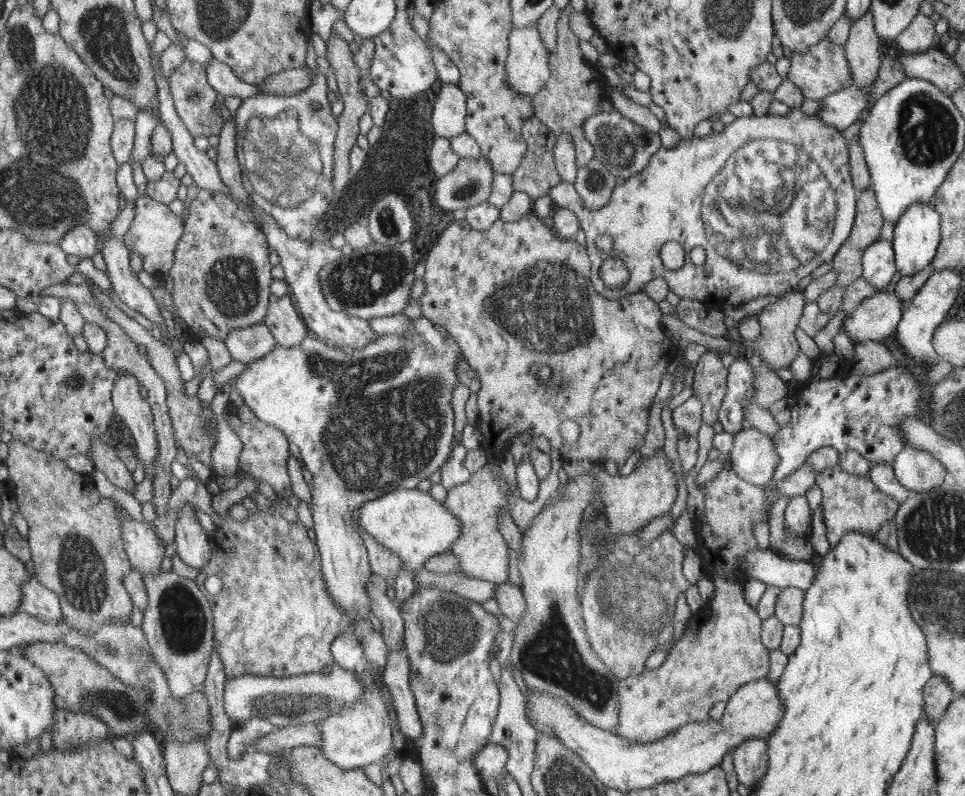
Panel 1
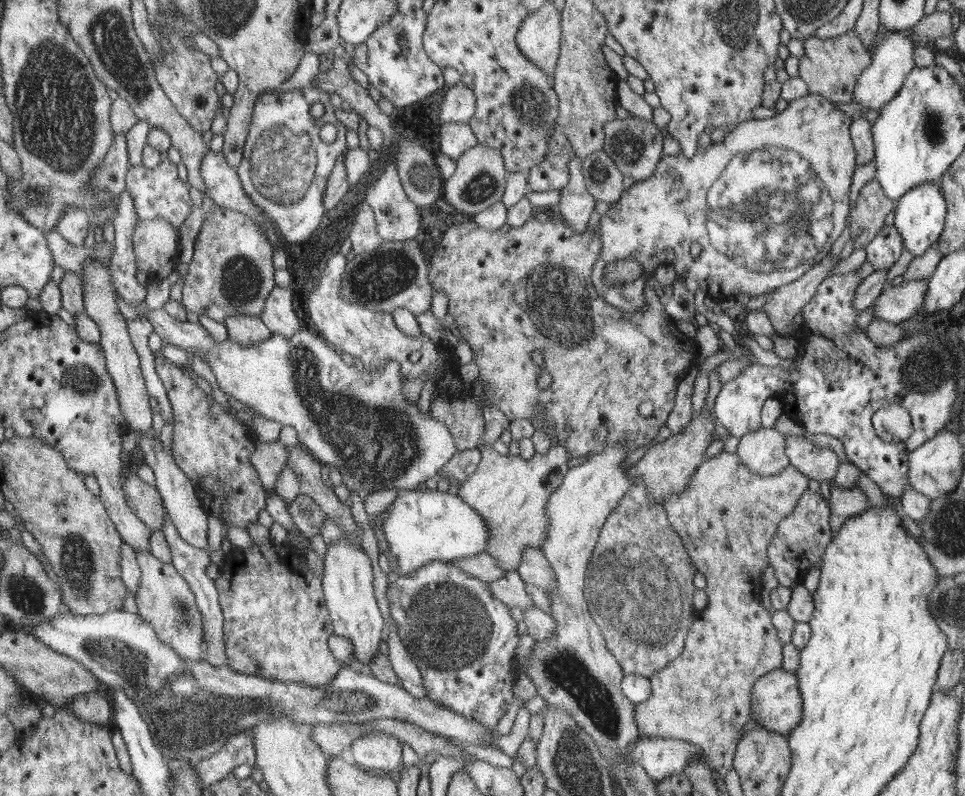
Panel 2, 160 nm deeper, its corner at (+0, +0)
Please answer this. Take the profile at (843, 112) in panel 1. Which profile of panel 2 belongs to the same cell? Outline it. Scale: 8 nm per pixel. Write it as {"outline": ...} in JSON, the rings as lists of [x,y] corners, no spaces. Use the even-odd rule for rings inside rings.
{"outline":[[[883,32],[882,39],[876,43],[870,66],[863,70],[856,81],[853,102],[860,102],[862,106],[872,110],[880,110],[885,104],[888,104],[888,101],[897,95],[904,85],[904,79],[915,67],[916,46],[917,43],[913,41],[909,32]]]}

